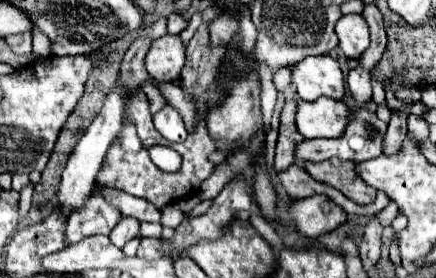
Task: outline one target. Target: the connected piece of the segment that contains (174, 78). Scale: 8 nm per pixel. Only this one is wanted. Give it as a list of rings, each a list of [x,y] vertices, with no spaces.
[[[162,36],[152,42],[146,54],[146,70],[150,76],[166,82],[178,82],[186,60],[186,46],[180,36]]]

